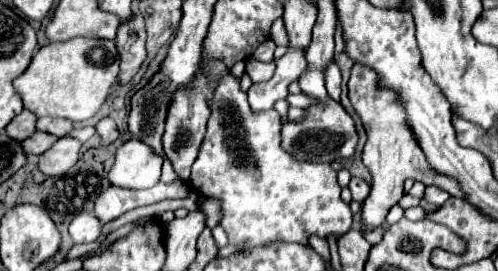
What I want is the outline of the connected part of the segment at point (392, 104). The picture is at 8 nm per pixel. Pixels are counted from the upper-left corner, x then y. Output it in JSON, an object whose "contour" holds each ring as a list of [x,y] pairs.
{"contour":[[[356,62],[352,68],[350,82],[348,82],[348,96],[350,96],[352,106],[360,114],[366,134],[368,134],[368,142],[364,146],[362,160],[368,166],[368,170],[372,172],[372,190],[362,204],[364,232],[368,232],[376,226],[382,226],[386,222],[388,210],[394,204],[398,204],[398,200],[402,196],[402,184],[406,178],[414,178],[426,186],[430,186],[430,184],[438,186],[438,188],[446,190],[450,196],[456,196],[462,200],[466,198],[456,178],[440,174],[428,164],[424,152],[420,150],[420,144],[416,142],[416,136],[412,134],[412,128],[408,124],[408,118],[406,118],[404,106],[400,104],[400,98],[396,98],[394,90],[380,86],[380,76],[376,70],[368,68],[366,64]]]}

